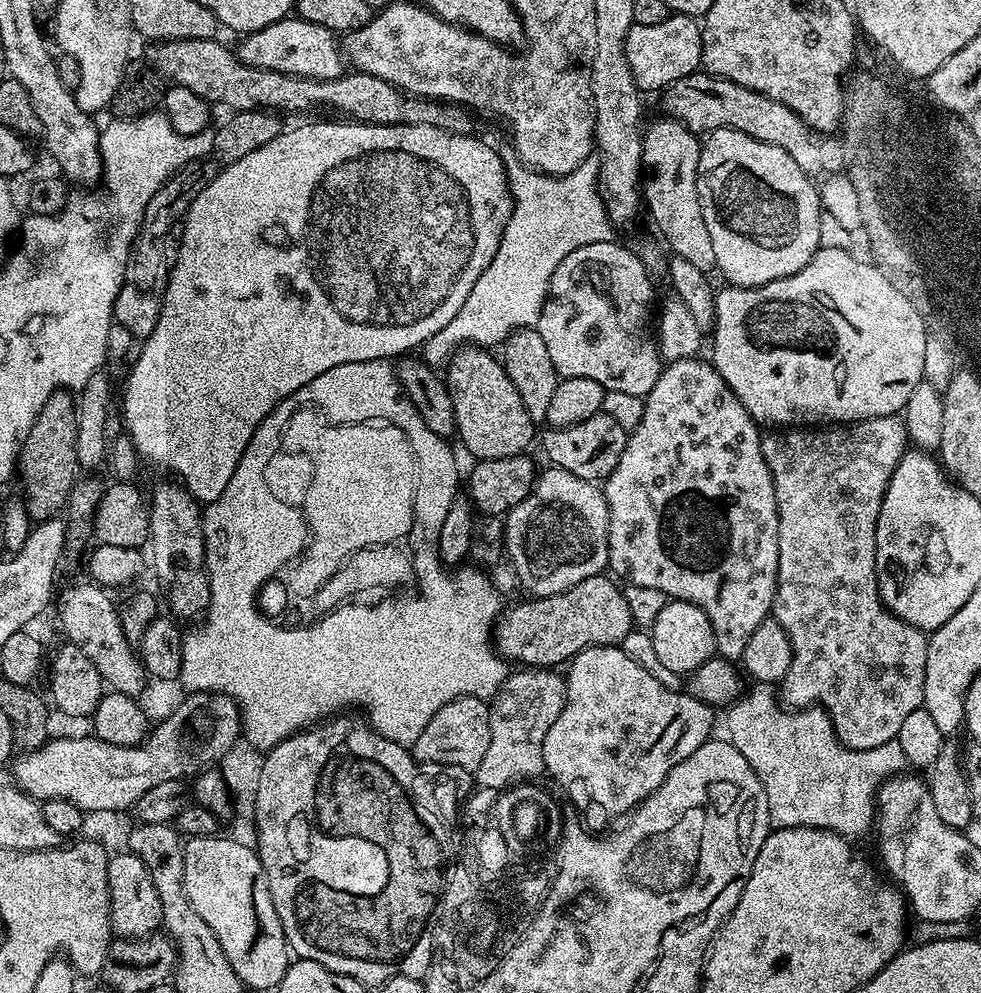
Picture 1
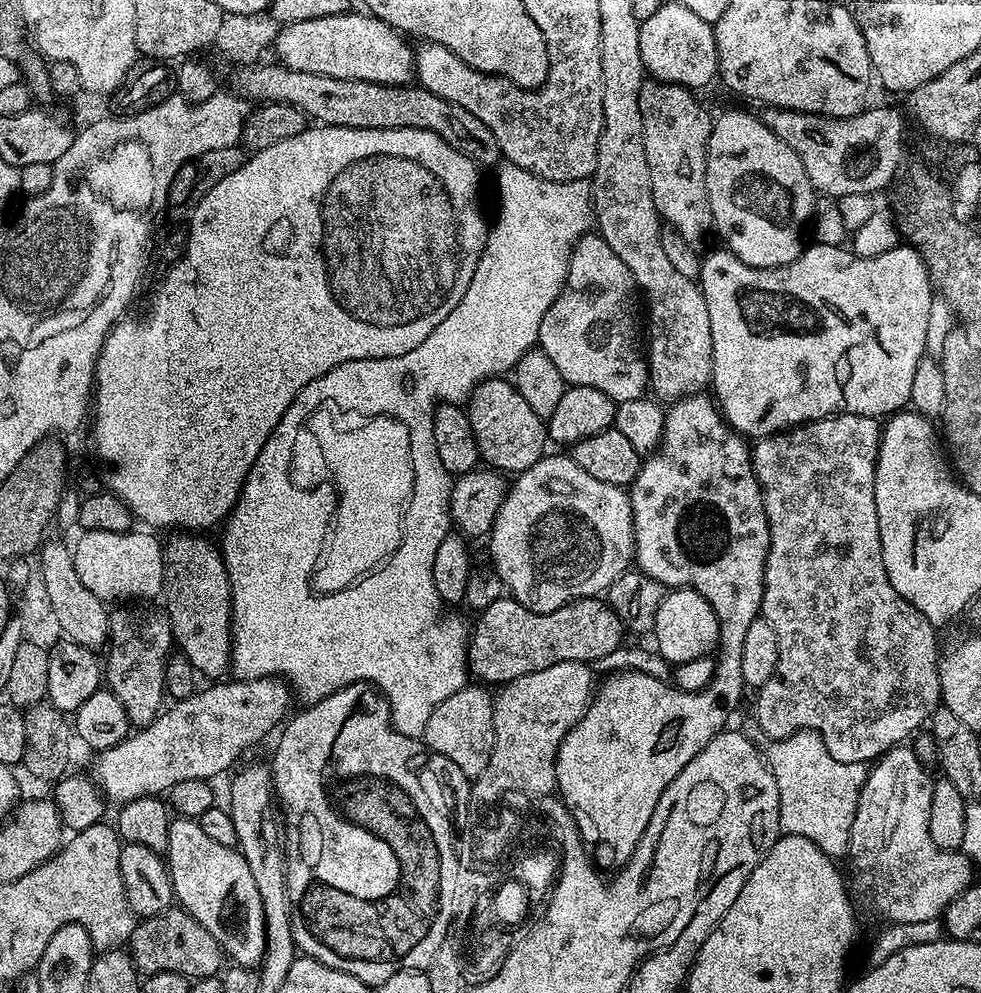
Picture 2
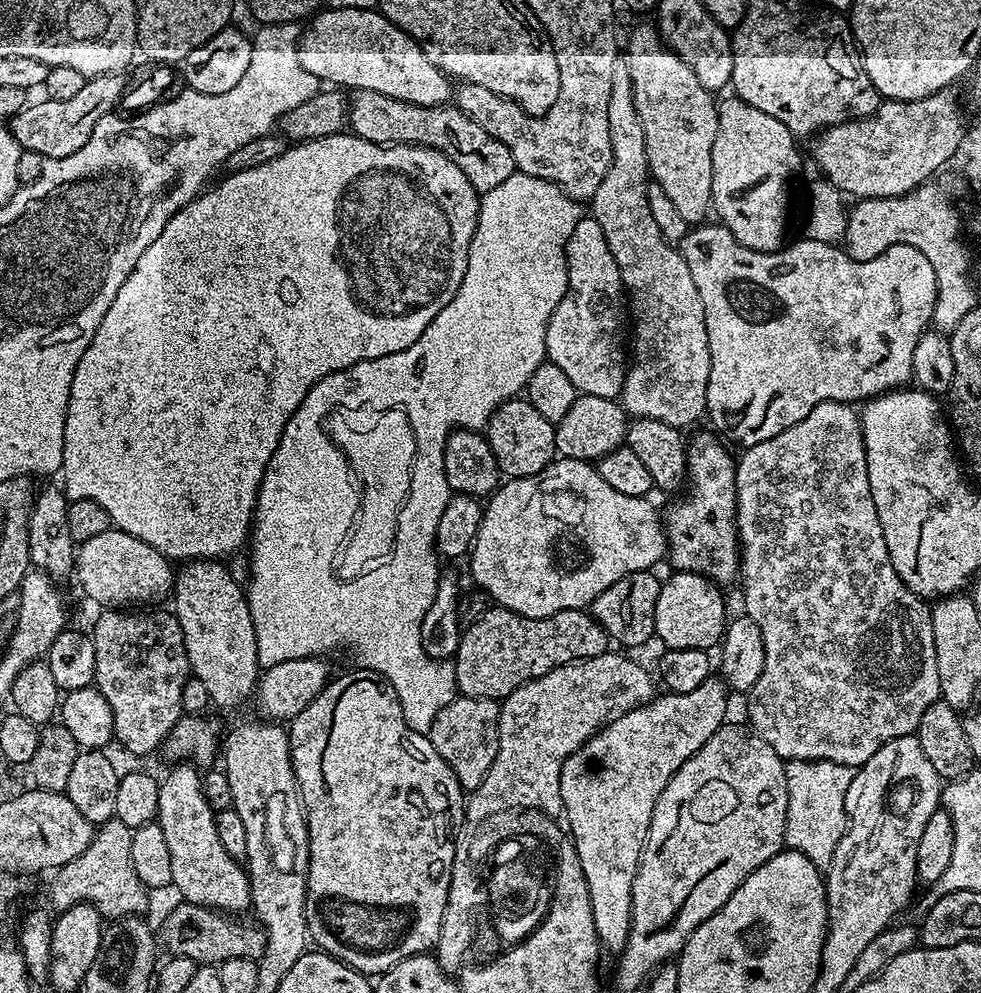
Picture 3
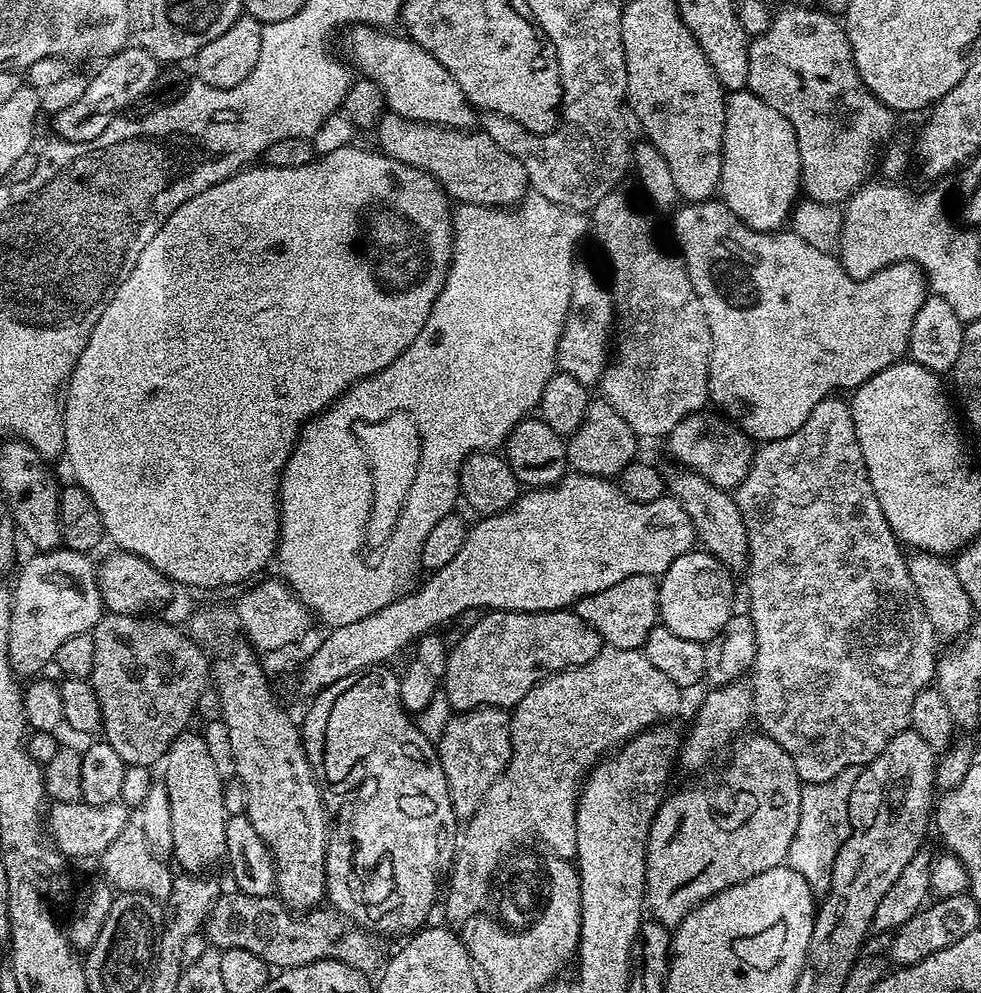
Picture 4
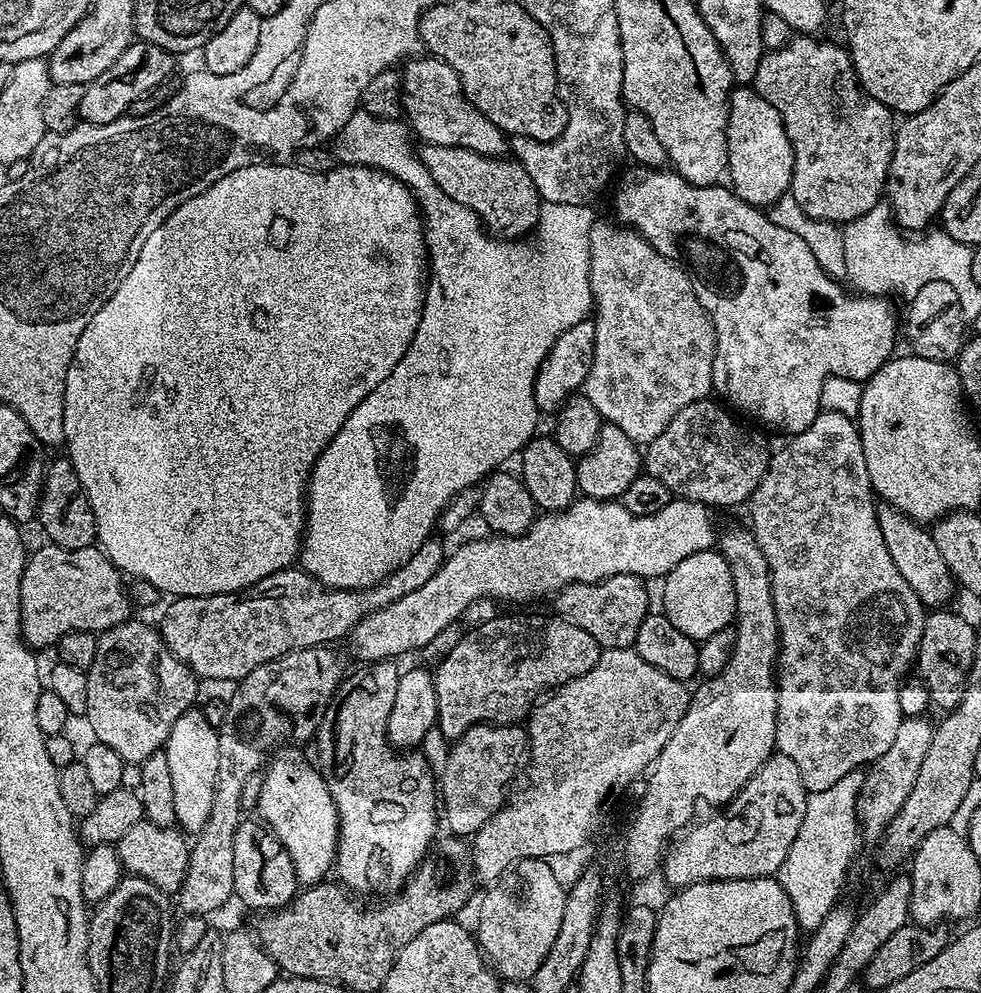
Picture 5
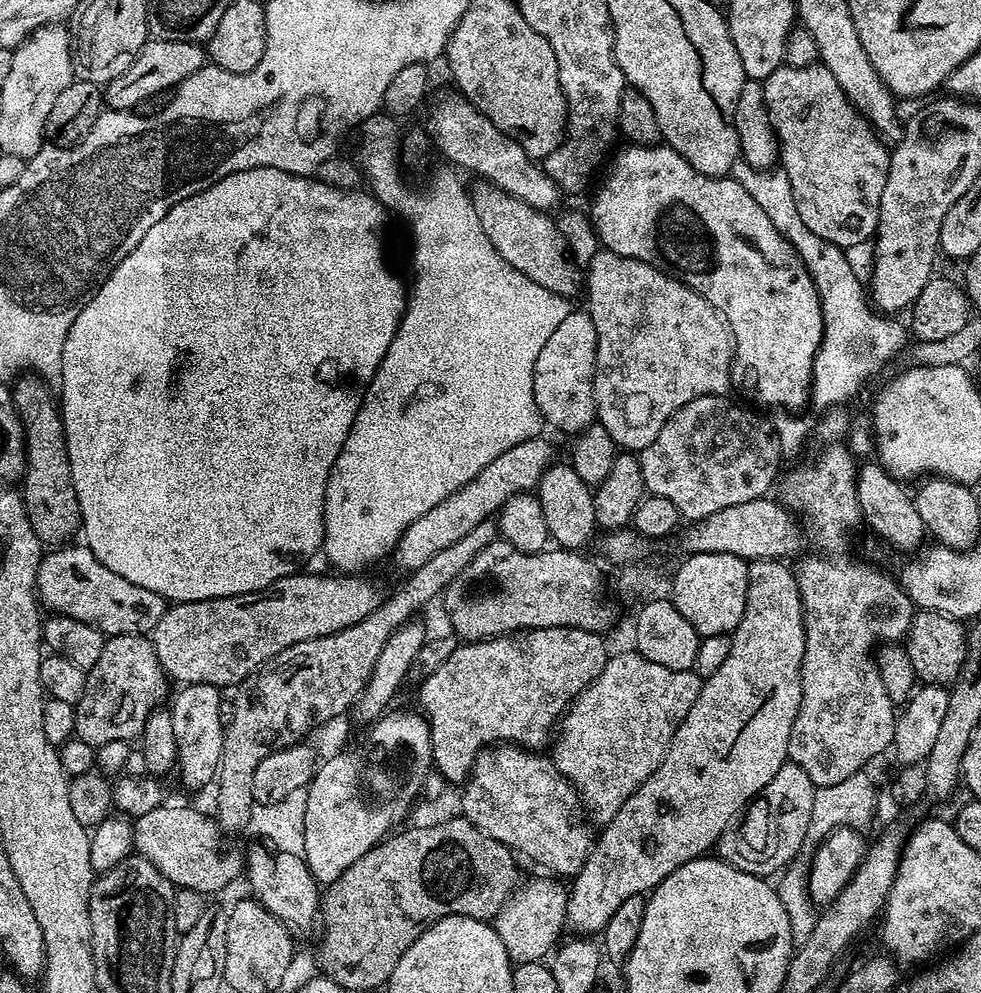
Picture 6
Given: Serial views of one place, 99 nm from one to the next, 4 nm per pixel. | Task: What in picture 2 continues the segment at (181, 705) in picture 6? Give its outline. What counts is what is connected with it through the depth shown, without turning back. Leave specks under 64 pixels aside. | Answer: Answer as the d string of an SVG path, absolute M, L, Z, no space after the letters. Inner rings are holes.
M176 818L168 825L166 863L172 876L172 895L179 907L214 934L233 965L255 969L266 950L266 918L262 914L262 898L258 898L258 885L243 854L214 842L202 830L199 819Z

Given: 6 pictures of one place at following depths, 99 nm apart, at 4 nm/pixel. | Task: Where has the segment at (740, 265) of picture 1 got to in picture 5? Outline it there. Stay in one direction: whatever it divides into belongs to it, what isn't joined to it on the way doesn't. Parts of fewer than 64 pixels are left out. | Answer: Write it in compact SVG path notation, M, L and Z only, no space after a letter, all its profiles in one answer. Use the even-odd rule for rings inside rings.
M752 86L733 87L728 98L727 179L738 198L747 204L770 206L792 187L794 150L782 122L782 114Z

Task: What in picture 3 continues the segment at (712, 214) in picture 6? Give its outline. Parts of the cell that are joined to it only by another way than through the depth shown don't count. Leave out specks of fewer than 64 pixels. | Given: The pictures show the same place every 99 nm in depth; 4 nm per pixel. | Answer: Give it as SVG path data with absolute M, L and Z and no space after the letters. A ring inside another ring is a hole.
M705 222L689 227L683 244L679 245L686 266L690 266L694 286L698 286L698 294L702 298L702 306L706 314L706 338L710 342L710 382L706 386L708 403L706 416L707 419L712 419L711 427L725 441L733 440L744 448L754 446L758 442L766 442L774 438L774 434L782 434L782 430L802 422L802 418L806 418L806 414L810 414L810 410L814 410L814 406L822 402L831 400L837 400L843 404L852 404L857 402L856 400L867 402L883 392L890 392L907 385L912 380L914 346L918 346L918 338L922 338L922 334L929 331L932 315L936 309L934 266L930 266L930 258L926 258L922 250L914 250L914 246L899 244L890 246L872 260L855 260L843 247L826 242L814 242L807 238L799 239L793 244L785 243L775 252L759 252L750 250L750 246L739 244L734 234L730 234L730 230L723 224Z

